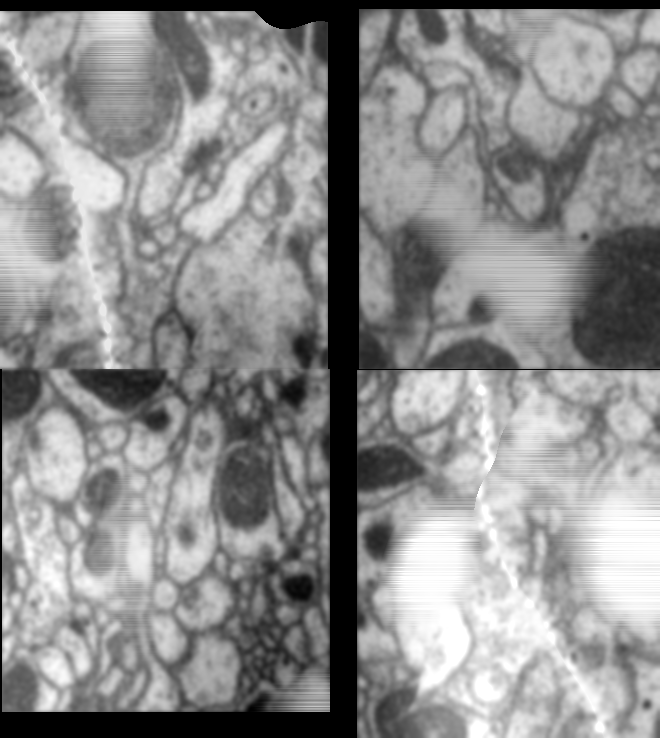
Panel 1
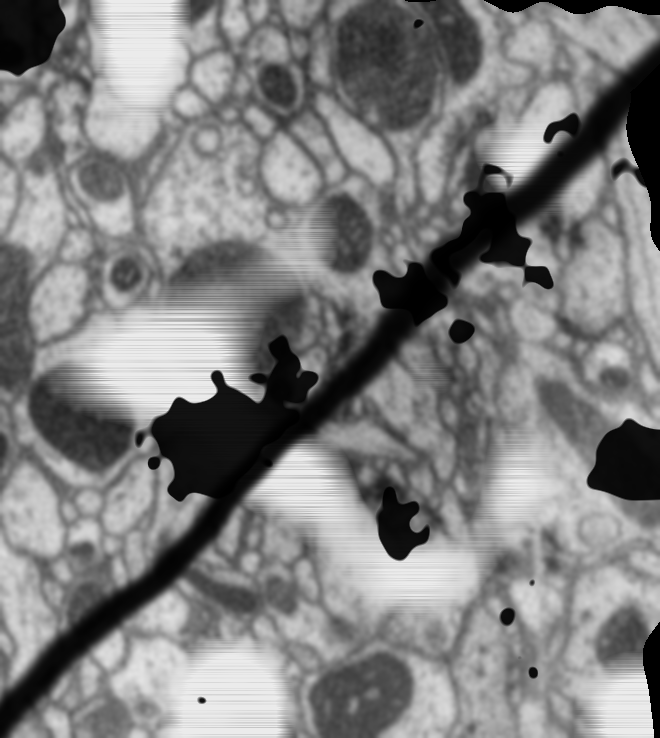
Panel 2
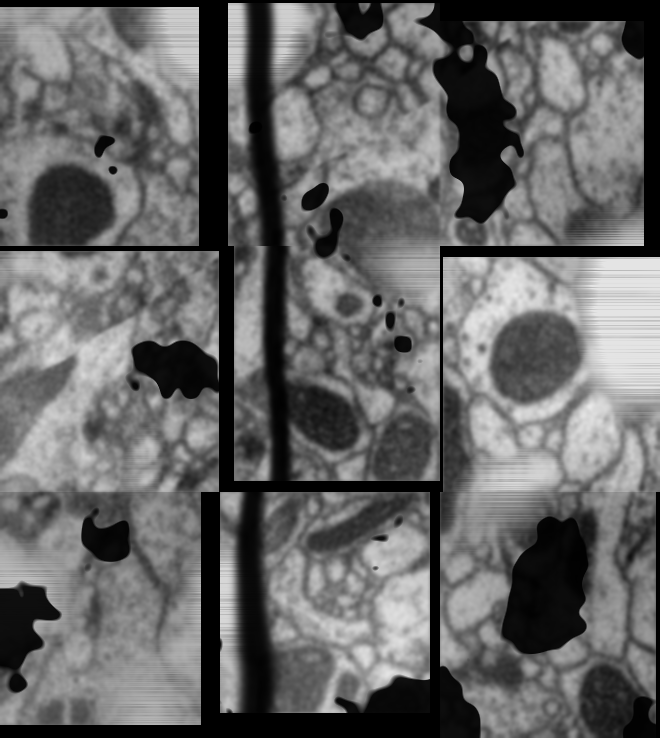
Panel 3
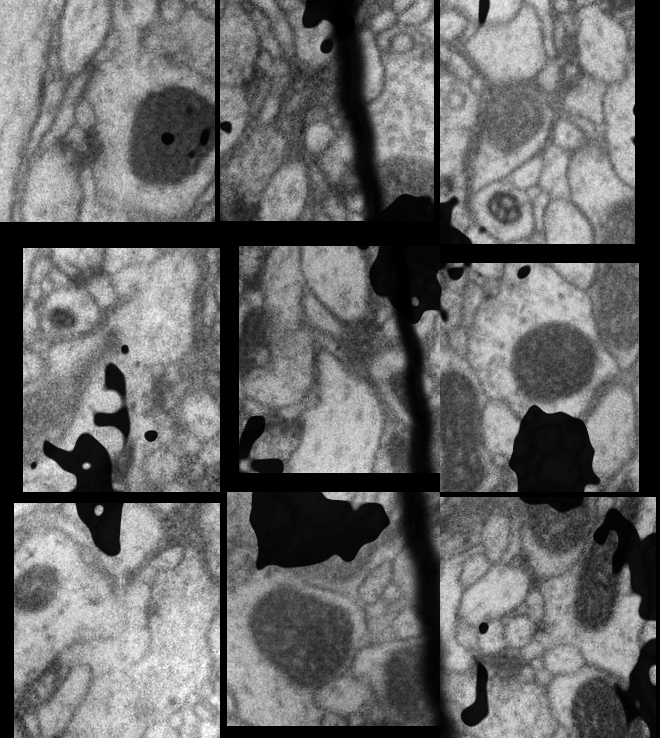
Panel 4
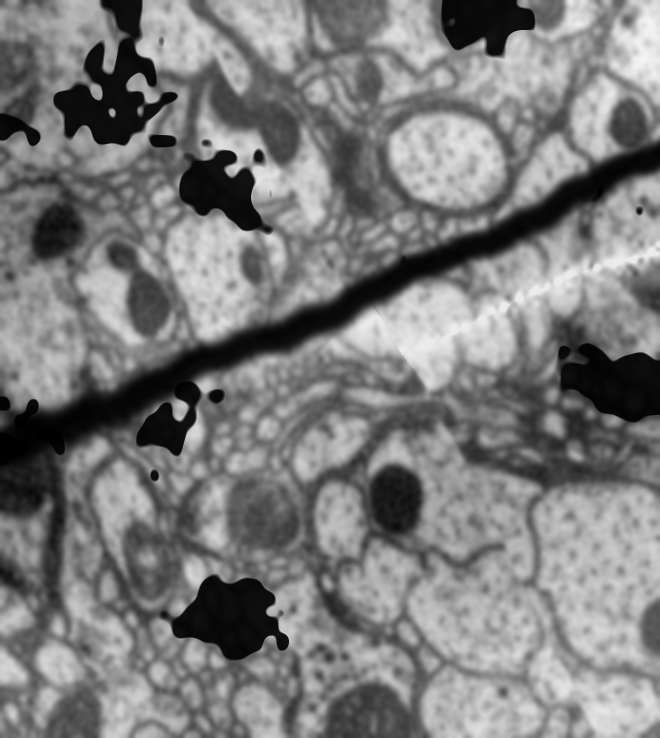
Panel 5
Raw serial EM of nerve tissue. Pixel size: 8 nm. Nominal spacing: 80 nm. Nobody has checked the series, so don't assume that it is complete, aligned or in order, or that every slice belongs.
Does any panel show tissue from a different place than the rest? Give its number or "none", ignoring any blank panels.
5

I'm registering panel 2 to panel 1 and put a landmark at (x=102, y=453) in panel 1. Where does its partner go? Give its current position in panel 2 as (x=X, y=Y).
(x=79, y=520)

